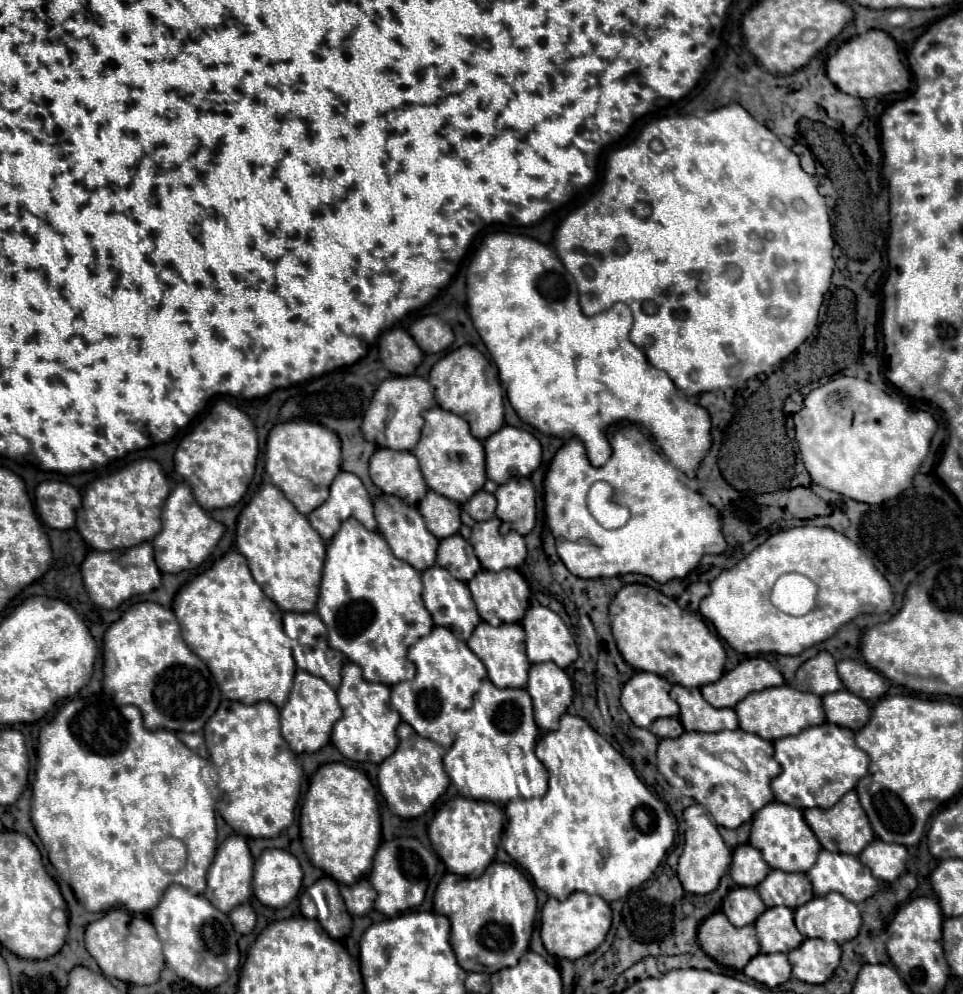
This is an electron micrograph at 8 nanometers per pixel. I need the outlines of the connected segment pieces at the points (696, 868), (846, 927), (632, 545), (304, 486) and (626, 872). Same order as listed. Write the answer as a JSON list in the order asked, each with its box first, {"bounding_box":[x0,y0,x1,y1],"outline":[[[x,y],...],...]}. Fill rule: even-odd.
[{"bounding_box":[678,805,732,895],"outline":[[[690,805],[684,811],[684,821],[686,821],[686,833],[684,833],[686,843],[684,843],[680,861],[678,861],[678,879],[686,891],[692,891],[696,895],[712,893],[718,887],[720,877],[726,873],[726,869],[732,861],[732,849],[720,837],[716,823],[712,821],[712,817],[708,815],[708,811],[704,807]]]},{"bounding_box":[794,893,862,959],"outline":[[[828,893],[824,897],[814,897],[812,901],[808,901],[806,905],[802,907],[796,907],[794,909],[794,921],[796,921],[796,927],[798,931],[804,935],[804,939],[824,939],[824,941],[836,941],[840,945],[840,959],[841,959],[841,945],[854,939],[858,935],[858,929],[862,925],[862,917],[860,917],[860,911],[856,907],[856,903],[844,899],[840,893]]]},{"bounding_box":[544,423,728,583],"outline":[[[620,423],[608,427],[606,435],[612,445],[612,457],[608,459],[606,465],[592,467],[582,441],[572,437],[556,451],[544,479],[546,524],[556,539],[560,559],[564,561],[564,565],[572,575],[582,579],[596,579],[624,573],[642,573],[658,583],[666,583],[672,579],[684,579],[692,569],[698,567],[704,555],[720,555],[726,551],[728,543],[722,535],[722,521],[718,509],[710,501],[706,501],[704,495],[700,495],[696,489],[688,487],[676,477],[674,467],[668,461],[664,461],[664,457],[658,453],[654,443],[646,437],[646,433],[640,427],[636,427],[634,423]],[[594,481],[610,483],[618,491],[620,503],[628,505],[630,517],[624,527],[604,529],[590,515],[586,507],[586,493]]]},{"bounding_box":[266,419,342,515],"outline":[[[292,419],[276,425],[268,435],[266,473],[270,475],[270,481],[284,491],[286,499],[304,515],[308,515],[328,499],[330,485],[340,473],[340,463],[342,441],[336,431],[320,423]]]},{"bounding_box":[502,713,676,903],"outline":[[[568,713],[562,715],[556,731],[546,733],[538,741],[536,757],[552,771],[548,791],[544,797],[514,799],[508,803],[508,824],[504,825],[502,835],[506,853],[530,873],[536,887],[556,899],[566,899],[572,891],[584,891],[588,895],[600,895],[610,903],[648,881],[674,844],[676,821],[668,805],[654,797],[638,779],[631,762],[582,717]]]}]

